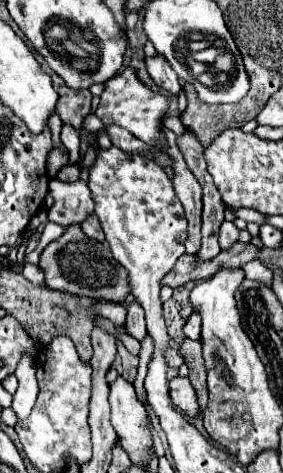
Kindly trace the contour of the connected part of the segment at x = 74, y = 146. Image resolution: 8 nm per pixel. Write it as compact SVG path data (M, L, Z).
M63 124L63 130L61 130L61 142L63 142L63 146L67 148L67 152L69 152L69 162L77 162L79 160L79 134L77 134L77 130L73 130L71 126L67 126L67 124Z

